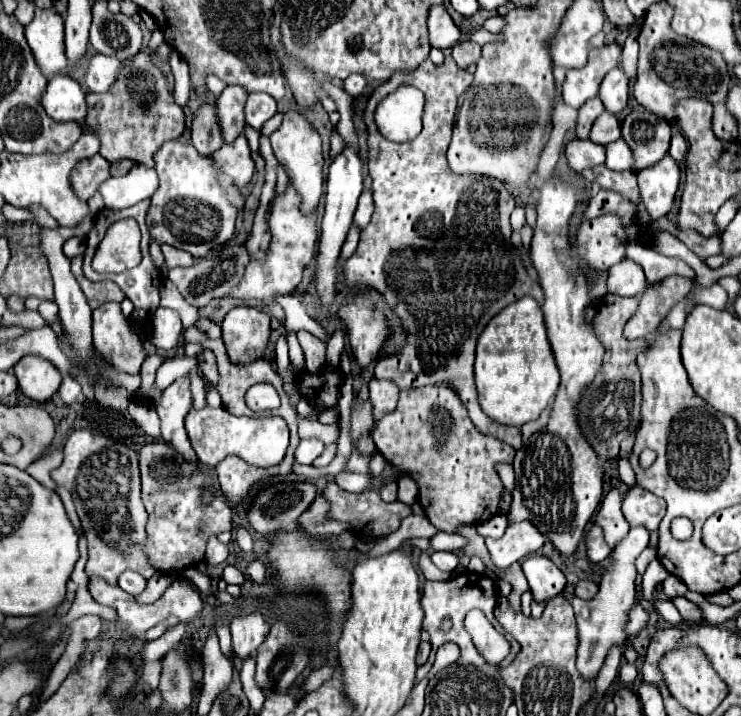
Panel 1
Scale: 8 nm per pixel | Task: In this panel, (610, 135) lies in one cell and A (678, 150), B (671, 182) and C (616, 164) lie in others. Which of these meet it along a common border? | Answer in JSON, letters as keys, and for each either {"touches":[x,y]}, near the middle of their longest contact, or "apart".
{"A":"apart","B":"apart","C":{"touches":[612,141]}}

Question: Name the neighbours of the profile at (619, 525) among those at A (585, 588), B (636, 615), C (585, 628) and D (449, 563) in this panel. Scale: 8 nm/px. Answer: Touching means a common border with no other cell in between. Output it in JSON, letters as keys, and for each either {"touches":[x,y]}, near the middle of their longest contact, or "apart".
{"A":"apart","B":"apart","C":{"touches":[622,539]},"D":"apart"}

